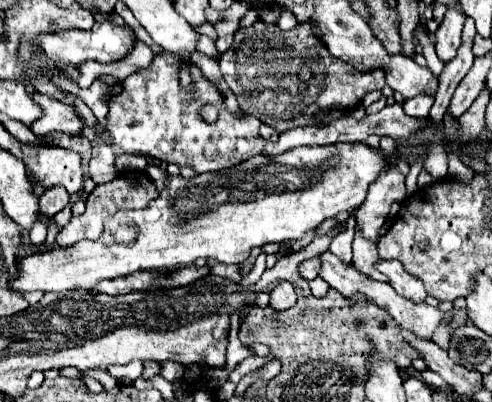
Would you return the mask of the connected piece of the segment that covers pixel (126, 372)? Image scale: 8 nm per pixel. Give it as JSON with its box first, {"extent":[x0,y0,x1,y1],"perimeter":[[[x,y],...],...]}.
{"extent":[108,360,142,379],"perimeter":[[[133,360],[128,365],[110,365],[108,367],[112,377],[128,377],[128,379],[138,379],[140,371],[142,371],[142,363],[140,360]]]}

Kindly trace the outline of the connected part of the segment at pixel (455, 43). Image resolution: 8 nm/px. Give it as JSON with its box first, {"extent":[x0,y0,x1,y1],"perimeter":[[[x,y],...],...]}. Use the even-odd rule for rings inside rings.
{"extent":[436,9,466,63],"perimeter":[[[448,9],[444,23],[436,31],[436,55],[442,63],[450,63],[462,45],[462,25],[466,15],[460,9]]]}

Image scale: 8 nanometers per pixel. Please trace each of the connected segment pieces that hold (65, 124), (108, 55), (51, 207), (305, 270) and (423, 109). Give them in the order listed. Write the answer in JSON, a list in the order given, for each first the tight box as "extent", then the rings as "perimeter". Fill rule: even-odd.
[{"extent":[32,93,84,135],"perimeter":[[[34,93],[36,101],[42,105],[44,109],[44,117],[40,121],[32,123],[32,133],[36,135],[46,135],[52,131],[62,131],[62,133],[70,133],[70,135],[80,135],[84,129],[84,121],[80,117],[80,113],[76,111],[76,107],[50,99],[46,95],[38,95]]]},{"extent":[38,21,134,65],"perimeter":[[[102,21],[102,23],[94,23],[94,27],[90,31],[68,29],[68,31],[60,31],[60,33],[44,33],[44,35],[40,35],[38,45],[46,53],[46,57],[50,57],[58,65],[68,65],[68,63],[80,65],[86,59],[100,59],[102,63],[110,63],[132,51],[134,31],[130,27],[118,27],[112,21]]]},{"extent":[40,185,70,217],"perimeter":[[[56,185],[52,189],[46,189],[46,193],[40,197],[40,209],[48,217],[54,217],[68,203],[70,203],[70,197],[68,197],[66,189],[60,189],[60,185]]]},{"extent":[298,257,320,281],"perimeter":[[[314,257],[314,259],[308,259],[308,261],[302,261],[298,265],[298,273],[304,281],[312,281],[316,275],[318,275],[318,267],[320,267],[320,259]]]},{"extent":[404,95,434,117],"perimeter":[[[418,95],[414,99],[406,99],[404,101],[404,111],[410,115],[410,117],[426,117],[430,107],[432,107],[434,99],[430,95]]]}]

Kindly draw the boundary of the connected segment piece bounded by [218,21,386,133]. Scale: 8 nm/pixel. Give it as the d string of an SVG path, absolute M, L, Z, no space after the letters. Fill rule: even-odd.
M258 21L252 27L236 31L232 47L218 63L240 109L262 123L272 125L278 133L284 133L296 125L312 125L314 115L320 115L330 107L350 111L362 103L366 93L386 85L382 69L358 75L344 73L344 63L330 57L322 47L324 45L312 35L312 25L308 23L298 25L292 31L280 31L276 25Z

